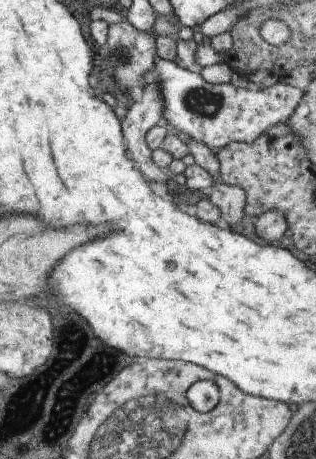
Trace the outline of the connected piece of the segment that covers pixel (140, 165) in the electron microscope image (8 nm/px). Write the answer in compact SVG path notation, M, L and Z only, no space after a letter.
M152 82L143 87L140 102L129 105L121 121L120 128L124 134L124 146L136 168L149 183L164 184L172 175L168 170L158 169L151 160L151 151L145 142L146 132L154 124L162 122L162 98L158 92L158 84Z

